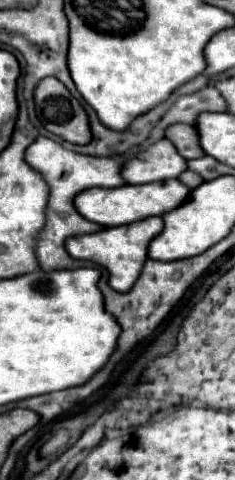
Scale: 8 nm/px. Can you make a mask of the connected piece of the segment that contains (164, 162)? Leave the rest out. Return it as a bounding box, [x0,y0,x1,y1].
[124,139,188,185]

